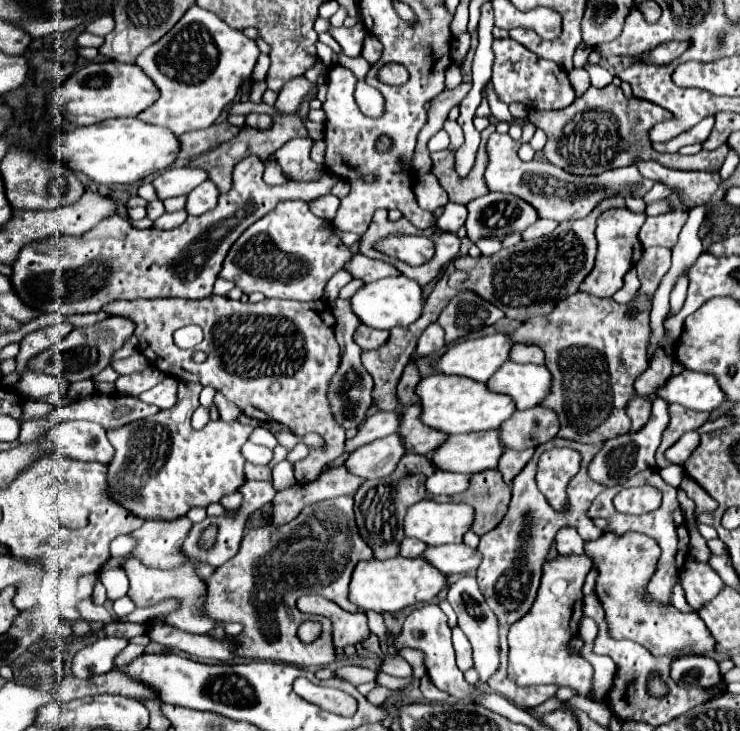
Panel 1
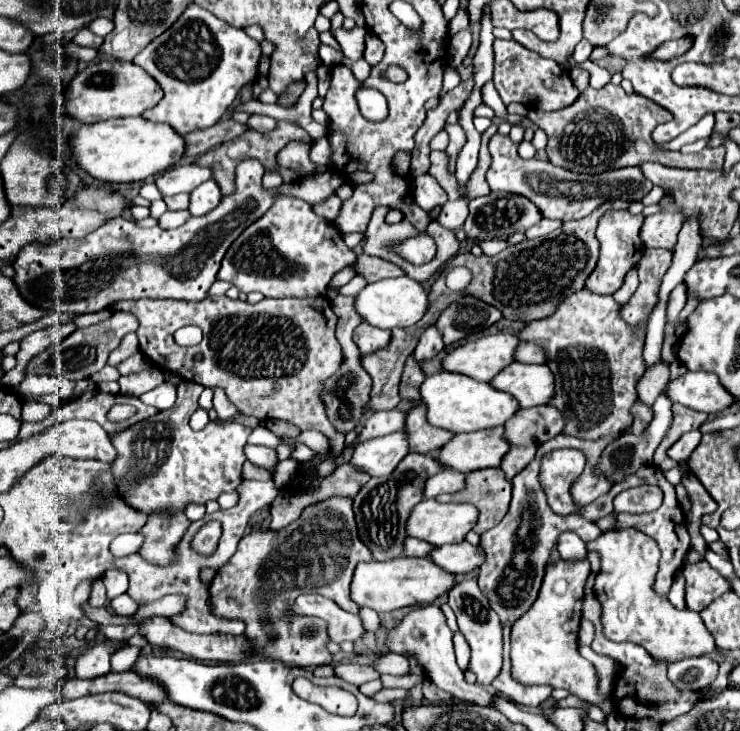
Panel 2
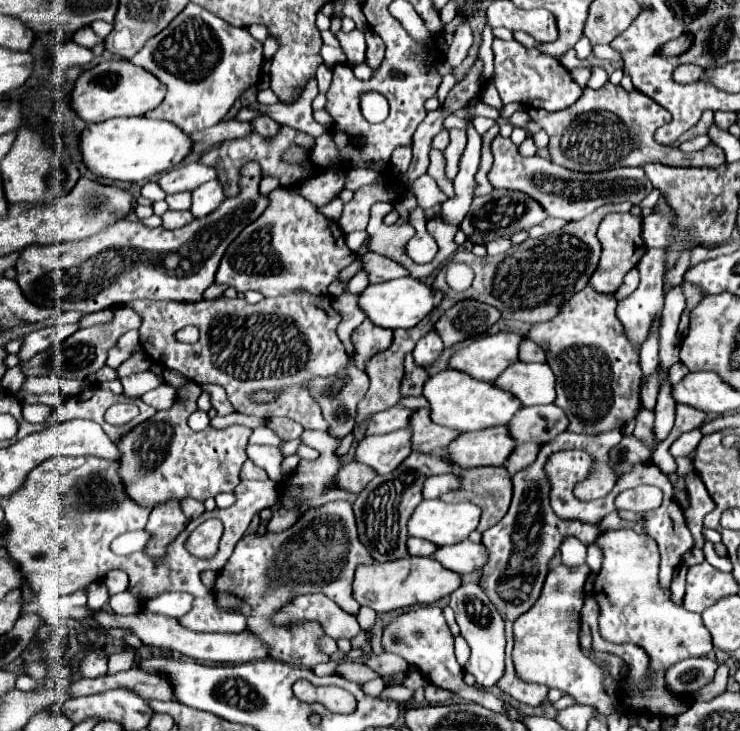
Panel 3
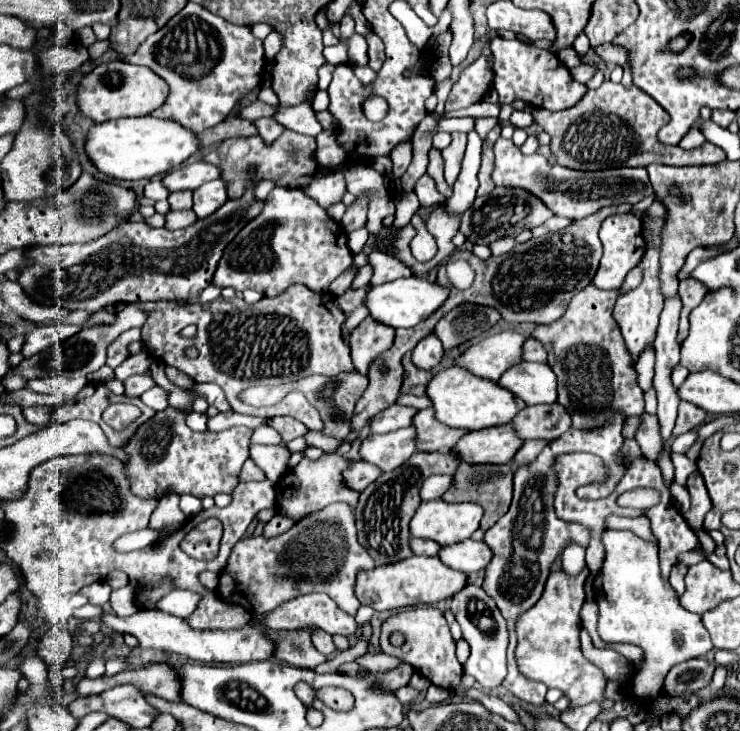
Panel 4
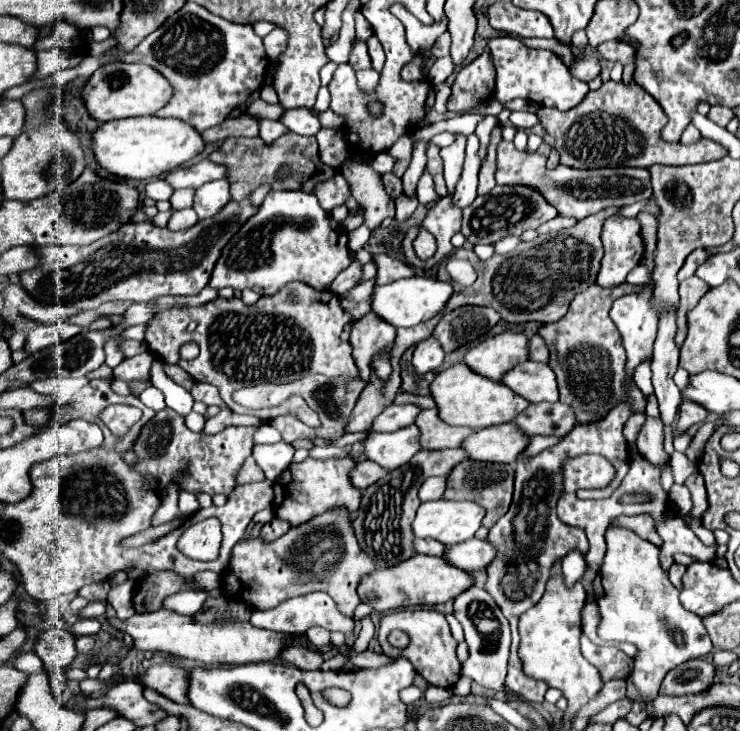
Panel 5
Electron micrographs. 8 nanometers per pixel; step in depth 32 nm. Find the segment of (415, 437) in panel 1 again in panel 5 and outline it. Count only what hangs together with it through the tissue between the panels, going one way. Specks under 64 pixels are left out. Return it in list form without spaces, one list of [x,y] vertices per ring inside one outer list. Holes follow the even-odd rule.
[[[436,408],[422,410],[416,416],[416,426],[420,428],[420,448],[424,450],[446,450],[458,448],[464,436],[472,434],[472,428],[452,428],[436,416]]]

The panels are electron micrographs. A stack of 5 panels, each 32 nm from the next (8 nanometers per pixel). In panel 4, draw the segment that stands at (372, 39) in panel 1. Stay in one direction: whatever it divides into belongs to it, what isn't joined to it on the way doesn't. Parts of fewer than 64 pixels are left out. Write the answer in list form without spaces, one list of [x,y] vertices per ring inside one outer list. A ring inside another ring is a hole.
[[[370,32],[366,36],[366,42],[368,42],[368,66],[378,72],[384,62],[384,52],[380,50],[380,38],[374,32]]]

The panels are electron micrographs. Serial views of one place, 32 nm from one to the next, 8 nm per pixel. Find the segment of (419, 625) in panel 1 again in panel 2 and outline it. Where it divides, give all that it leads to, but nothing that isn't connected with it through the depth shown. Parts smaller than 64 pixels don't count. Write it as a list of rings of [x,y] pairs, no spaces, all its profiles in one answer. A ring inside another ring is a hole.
[[[426,604],[414,608],[394,630],[388,632],[386,636],[386,646],[390,652],[396,654],[414,654],[420,664],[424,666],[424,672],[430,682],[434,682],[440,690],[450,692],[454,698],[468,700],[474,704],[490,704],[490,692],[486,692],[484,686],[472,686],[464,680],[464,672],[458,668],[456,658],[454,658],[454,648],[452,648],[452,630],[446,624],[444,612],[436,604]]]

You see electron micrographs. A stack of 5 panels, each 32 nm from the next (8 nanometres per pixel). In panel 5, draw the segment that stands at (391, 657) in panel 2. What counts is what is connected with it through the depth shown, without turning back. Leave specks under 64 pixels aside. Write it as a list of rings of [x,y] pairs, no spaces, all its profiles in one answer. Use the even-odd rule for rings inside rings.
[[[366,650],[362,654],[350,654],[350,662],[356,664],[358,668],[382,668],[382,666],[392,664],[394,658],[390,658],[386,654],[380,654],[380,652]]]

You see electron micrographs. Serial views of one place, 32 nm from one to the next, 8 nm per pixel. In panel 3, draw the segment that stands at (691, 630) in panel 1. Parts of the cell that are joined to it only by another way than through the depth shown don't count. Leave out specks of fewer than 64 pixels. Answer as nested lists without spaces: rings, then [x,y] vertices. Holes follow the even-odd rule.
[[[602,532],[596,540],[596,546],[602,550],[602,570],[594,580],[594,598],[600,604],[600,634],[616,644],[632,642],[646,650],[650,656],[652,668],[668,668],[684,658],[692,656],[706,656],[714,650],[712,636],[706,630],[700,614],[688,612],[686,608],[676,606],[670,600],[668,590],[660,590],[658,586],[658,544],[644,534],[636,532]]]

